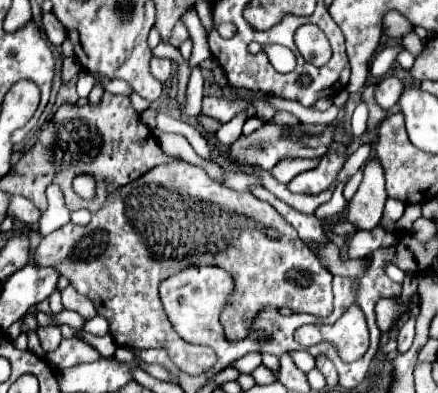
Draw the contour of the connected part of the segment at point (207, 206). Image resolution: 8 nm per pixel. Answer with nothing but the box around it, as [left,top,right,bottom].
[34,156,332,376]

